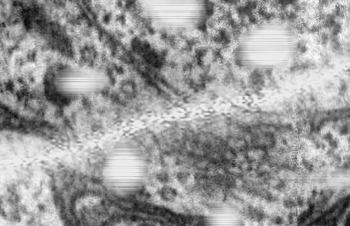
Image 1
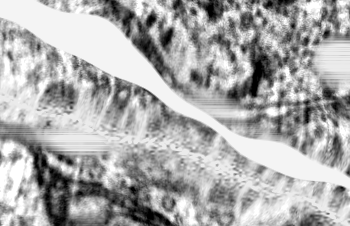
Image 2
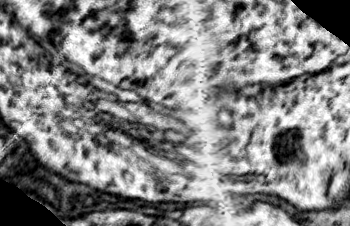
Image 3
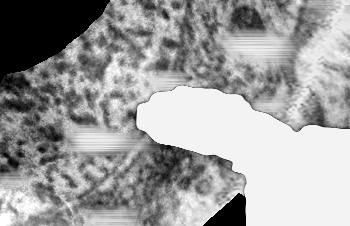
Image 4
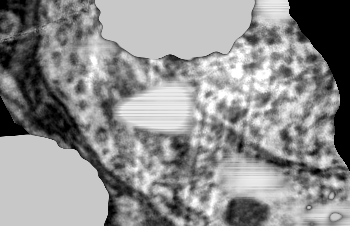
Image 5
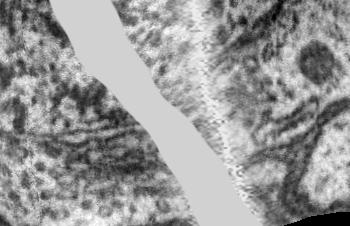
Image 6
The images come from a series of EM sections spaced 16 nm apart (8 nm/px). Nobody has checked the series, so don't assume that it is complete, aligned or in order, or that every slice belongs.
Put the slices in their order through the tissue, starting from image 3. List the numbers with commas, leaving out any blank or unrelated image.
3, 5, 6, 2, 4, 1

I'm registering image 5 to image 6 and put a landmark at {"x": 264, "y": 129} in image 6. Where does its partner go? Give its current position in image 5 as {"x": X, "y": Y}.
{"x": 163, "y": 190}

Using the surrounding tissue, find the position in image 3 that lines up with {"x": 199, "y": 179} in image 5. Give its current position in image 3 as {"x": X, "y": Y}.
{"x": 230, "y": 148}

